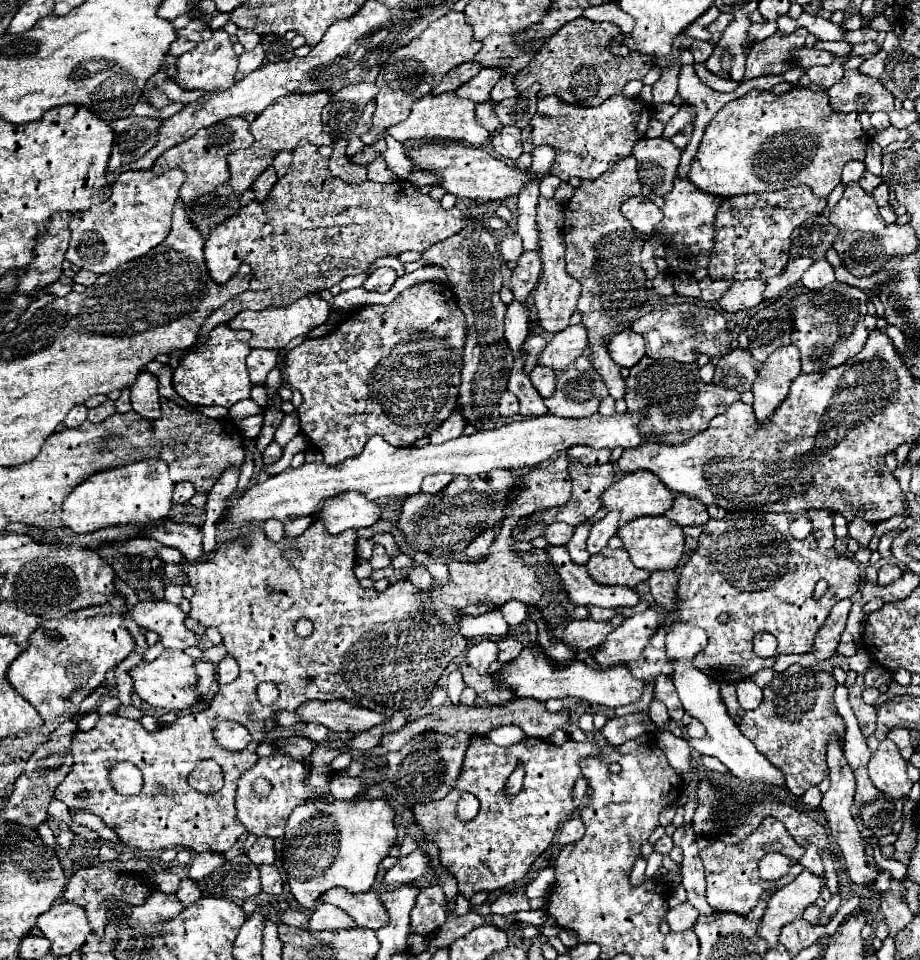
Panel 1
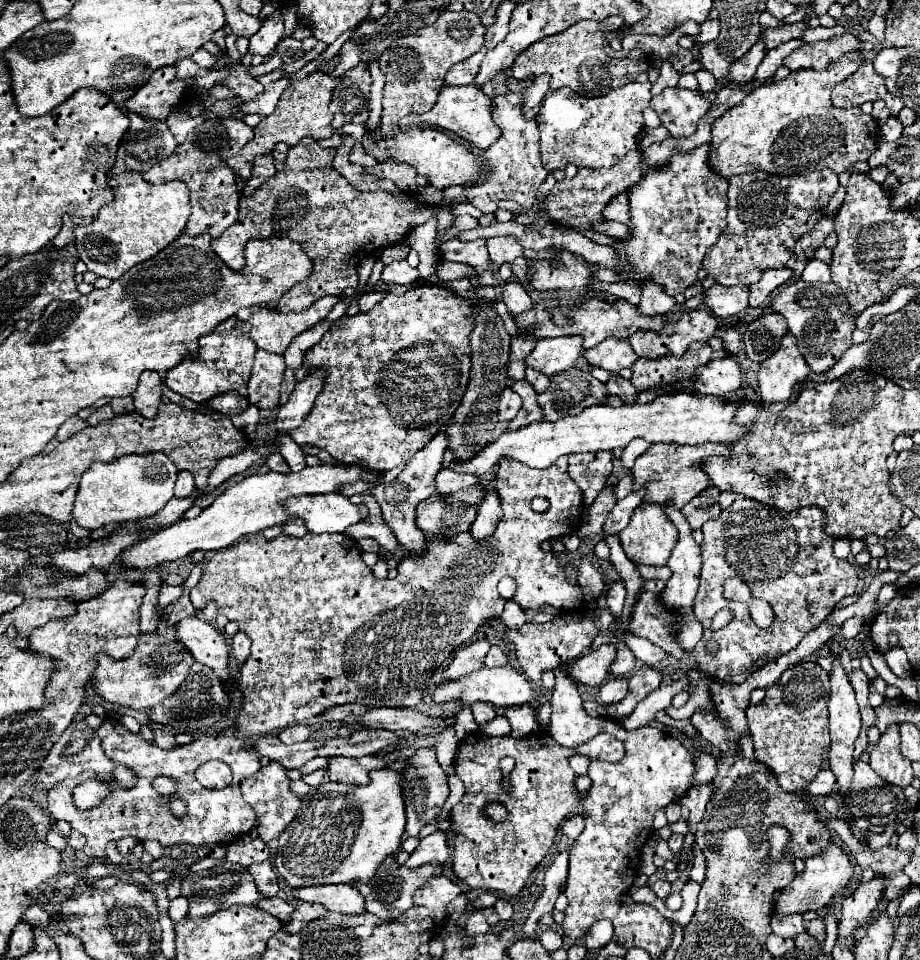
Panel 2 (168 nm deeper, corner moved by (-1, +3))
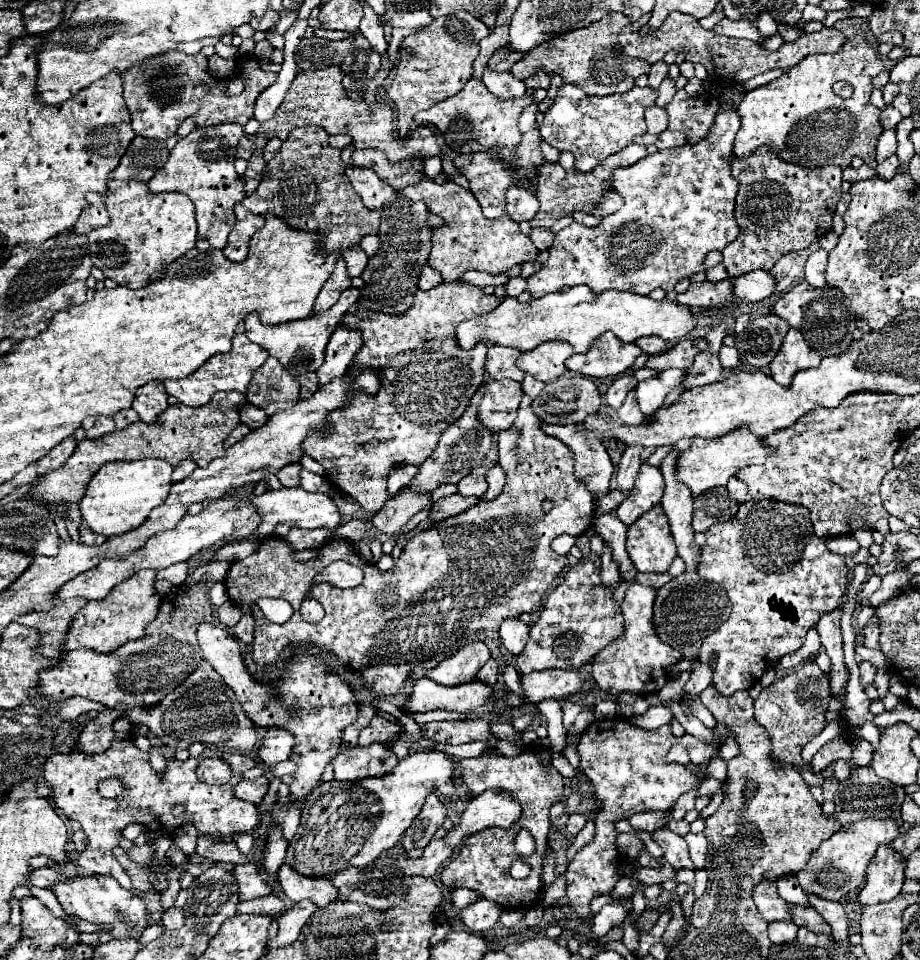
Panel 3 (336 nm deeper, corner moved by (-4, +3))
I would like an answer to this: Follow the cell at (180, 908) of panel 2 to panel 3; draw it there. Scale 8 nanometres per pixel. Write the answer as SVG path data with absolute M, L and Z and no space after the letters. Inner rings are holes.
M169 908L163 912L163 926L165 930L177 930L181 928L185 922L185 916L183 916L183 910L179 908Z

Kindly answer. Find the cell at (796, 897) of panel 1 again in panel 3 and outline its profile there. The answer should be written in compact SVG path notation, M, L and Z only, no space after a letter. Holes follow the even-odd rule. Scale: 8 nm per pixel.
M865 818L853 822L849 830L837 830L829 840L811 854L807 866L797 872L797 880L807 894L817 894L821 898L841 900L849 892L855 892L863 886L869 860L873 858L879 844L891 844L899 836L897 822L893 818Z

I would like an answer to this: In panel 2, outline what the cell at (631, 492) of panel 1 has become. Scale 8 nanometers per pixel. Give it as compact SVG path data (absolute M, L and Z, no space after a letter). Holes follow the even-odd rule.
M654 444L646 454L642 454L634 468L630 470L634 478L632 490L644 490L644 502L660 504L660 506L674 506L682 508L690 502L696 494L708 488L708 478L698 464L706 456L728 456L730 450L726 444L698 444L698 446L678 446L678 444Z

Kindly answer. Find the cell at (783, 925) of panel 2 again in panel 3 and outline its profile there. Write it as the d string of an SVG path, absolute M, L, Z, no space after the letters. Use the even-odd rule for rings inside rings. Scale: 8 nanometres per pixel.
M763 880L753 888L753 902L767 922L789 920L789 904L779 898L777 884L773 880Z

